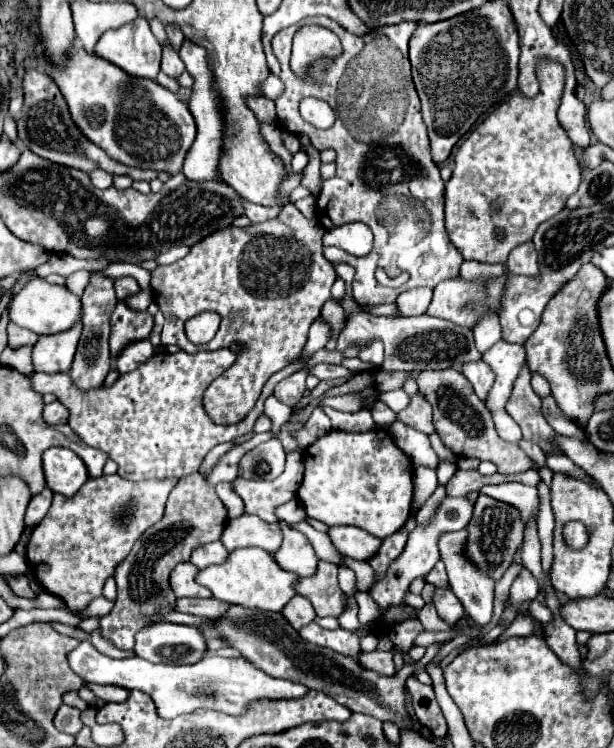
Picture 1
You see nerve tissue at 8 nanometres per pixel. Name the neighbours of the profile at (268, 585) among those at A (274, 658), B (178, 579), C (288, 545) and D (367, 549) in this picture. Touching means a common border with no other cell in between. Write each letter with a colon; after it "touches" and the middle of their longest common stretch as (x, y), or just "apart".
A: touches (255, 608)
B: touches (202, 584)
C: touches (284, 568)
D: apart

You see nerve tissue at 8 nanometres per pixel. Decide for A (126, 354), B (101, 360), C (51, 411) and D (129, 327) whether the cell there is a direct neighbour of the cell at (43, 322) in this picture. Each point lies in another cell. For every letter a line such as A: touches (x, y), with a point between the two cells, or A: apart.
A: apart
B: touches (82, 309)
C: apart
D: apart

